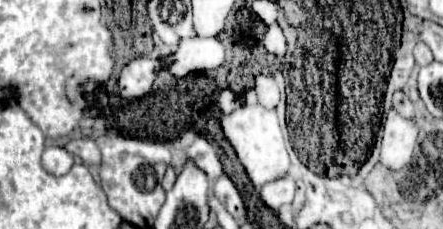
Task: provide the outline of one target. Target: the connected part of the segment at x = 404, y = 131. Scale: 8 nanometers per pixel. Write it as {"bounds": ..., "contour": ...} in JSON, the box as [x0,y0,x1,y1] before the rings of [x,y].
{"bounds":[381,109,419,171],"contour":[[[391,109],[383,123],[381,163],[393,171],[407,167],[413,159],[417,137],[419,137],[417,121],[403,119],[395,109]]]}

